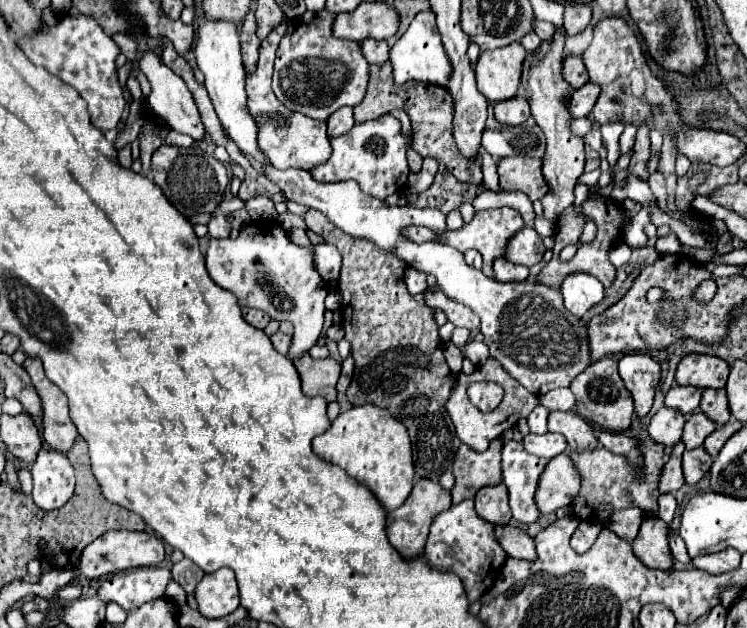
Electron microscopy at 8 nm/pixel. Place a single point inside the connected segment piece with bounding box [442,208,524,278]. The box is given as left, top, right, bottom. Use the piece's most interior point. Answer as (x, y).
(489, 232)

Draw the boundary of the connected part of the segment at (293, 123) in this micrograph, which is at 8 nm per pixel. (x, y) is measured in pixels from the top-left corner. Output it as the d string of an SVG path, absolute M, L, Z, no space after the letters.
M282 22L278 28L274 28L268 34L268 38L260 46L260 60L256 64L256 70L246 76L248 108L258 124L258 146L262 148L262 154L270 160L270 164L278 170L286 170L286 168L310 170L314 164L326 162L332 154L330 140L326 134L326 122L302 116L298 112L288 112L286 106L282 102L278 102L278 98L274 96L274 92L270 88L276 48L280 44L280 38L286 34L286 28L288 28L288 24Z

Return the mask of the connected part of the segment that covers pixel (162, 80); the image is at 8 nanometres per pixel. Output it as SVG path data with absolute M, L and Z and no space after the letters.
M144 52L144 54L142 54L142 58L140 58L140 70L148 76L148 80L150 80L150 84L152 84L152 94L148 96L148 102L150 102L150 106L154 108L154 112L156 112L160 118L164 118L166 124L168 124L172 130L176 130L176 132L180 132L180 134L188 134L188 136L190 136L192 140L196 140L196 142L204 140L206 128L204 128L204 124L202 124L202 120L200 120L200 112L198 112L198 108L196 108L194 96L192 96L192 92L186 88L184 80L182 80L180 76L176 76L170 68L166 68L166 66L160 62L160 58L158 58L156 52Z

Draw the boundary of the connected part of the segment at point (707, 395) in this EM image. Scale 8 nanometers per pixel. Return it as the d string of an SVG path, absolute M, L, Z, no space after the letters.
M706 388L702 392L700 400L700 410L718 426L726 424L730 420L730 410L728 410L728 398L724 390L712 390Z

